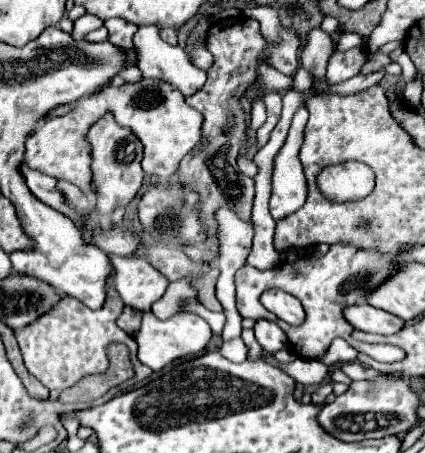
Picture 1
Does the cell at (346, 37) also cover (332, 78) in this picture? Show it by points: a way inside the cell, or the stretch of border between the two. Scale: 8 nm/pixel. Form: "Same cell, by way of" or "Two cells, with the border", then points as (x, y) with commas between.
Two cells, with the border (334, 52), (345, 51), (350, 50), (351, 48), (365, 46)

